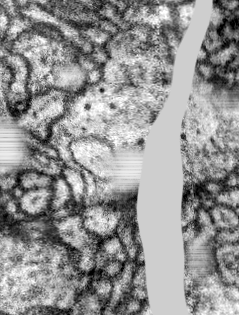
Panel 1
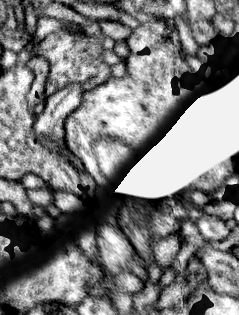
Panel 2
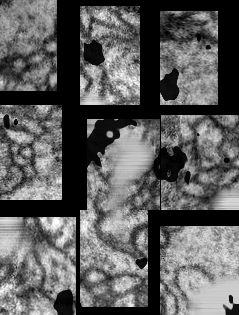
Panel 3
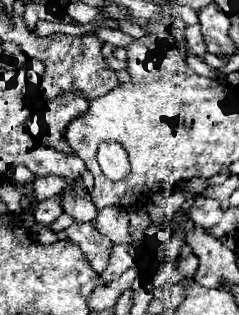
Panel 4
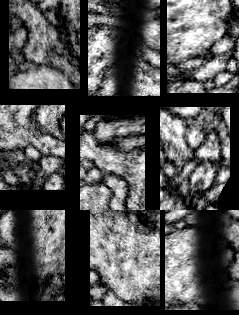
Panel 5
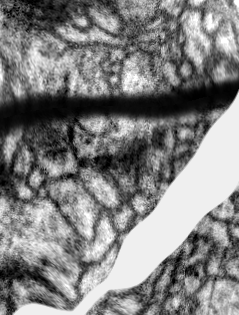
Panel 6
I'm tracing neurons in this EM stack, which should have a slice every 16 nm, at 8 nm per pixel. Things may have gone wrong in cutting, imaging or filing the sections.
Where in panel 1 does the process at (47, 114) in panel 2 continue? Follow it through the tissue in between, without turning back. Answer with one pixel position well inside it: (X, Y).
(41, 111)

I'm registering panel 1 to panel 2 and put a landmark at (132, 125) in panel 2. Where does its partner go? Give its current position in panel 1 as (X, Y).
(103, 125)

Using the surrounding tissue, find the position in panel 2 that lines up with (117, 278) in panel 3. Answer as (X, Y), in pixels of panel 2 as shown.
(61, 194)

